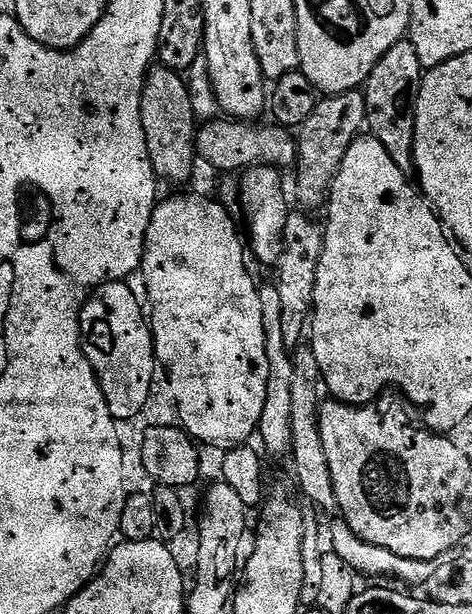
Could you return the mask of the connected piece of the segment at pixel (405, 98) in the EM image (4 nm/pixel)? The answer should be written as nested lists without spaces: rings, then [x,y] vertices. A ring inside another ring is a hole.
[[[398,47],[387,51],[387,55],[379,59],[372,78],[363,86],[368,132],[383,142],[398,167],[406,171],[413,169],[413,107],[422,76],[419,55],[411,47]]]

